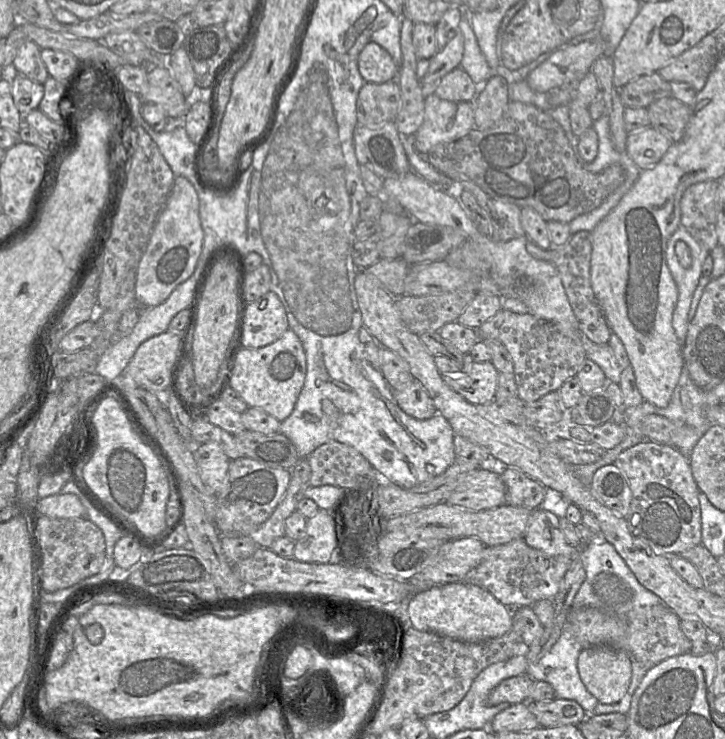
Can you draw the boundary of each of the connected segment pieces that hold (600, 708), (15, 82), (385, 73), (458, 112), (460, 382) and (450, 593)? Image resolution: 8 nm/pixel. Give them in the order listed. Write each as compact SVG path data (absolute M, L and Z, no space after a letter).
M566 621L558 640L551 647L551 649L537 663L528 662L526 674L534 681L548 682L554 688L556 698L573 700L577 702L588 714L601 715L609 713L621 713L626 715L631 706L632 695L649 668L645 668L643 664L631 660L632 675L627 693L620 701L614 704L601 704L598 703L597 699L587 690L579 676L577 659L581 650L581 644L568 630L568 624Z
M12 65L10 71L10 84L13 101L19 112L22 114L23 123L23 115L26 115L29 111L38 108L44 95L44 87L43 84L34 82L29 78L16 73L12 68Z
M368 43L358 57L358 69L366 82L397 81L400 67L391 55L376 43Z
M431 94L425 99L424 120L415 133L414 147L427 155L436 145L457 140L474 128L471 102L451 102Z
M466 356L467 363L460 375L444 376L445 382L465 400L483 405L494 400L499 372L491 362L477 363Z
M464 582L437 584L416 593L409 601L410 626L464 642L478 642L506 634L513 626L513 612L486 589Z

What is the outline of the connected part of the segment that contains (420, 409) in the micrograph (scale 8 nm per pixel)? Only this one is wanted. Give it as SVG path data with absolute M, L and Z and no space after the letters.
M416 380L404 390L394 392L394 398L402 411L417 420L427 420L438 413L433 401Z

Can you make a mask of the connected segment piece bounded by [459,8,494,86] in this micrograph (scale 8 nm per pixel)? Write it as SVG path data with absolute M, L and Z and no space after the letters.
M467 8L463 11L463 18L459 26L464 44L463 57L459 67L471 77L475 84L480 86L494 73L479 48L469 20L465 17L466 11L468 11Z

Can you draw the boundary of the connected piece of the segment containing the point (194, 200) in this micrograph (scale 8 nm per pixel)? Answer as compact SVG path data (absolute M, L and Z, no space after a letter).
M175 176L165 207L157 219L146 250L137 267L135 293L139 307L160 305L178 285L193 274L202 251L203 239L204 232L199 215L198 194L188 179L183 176Z

